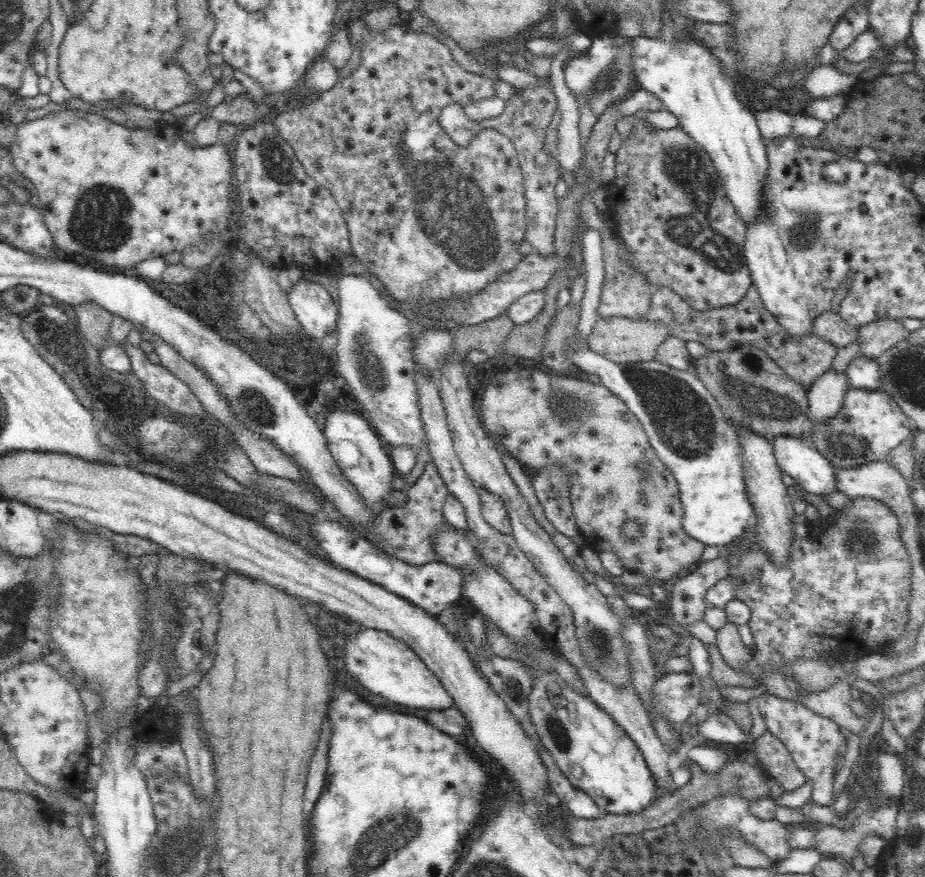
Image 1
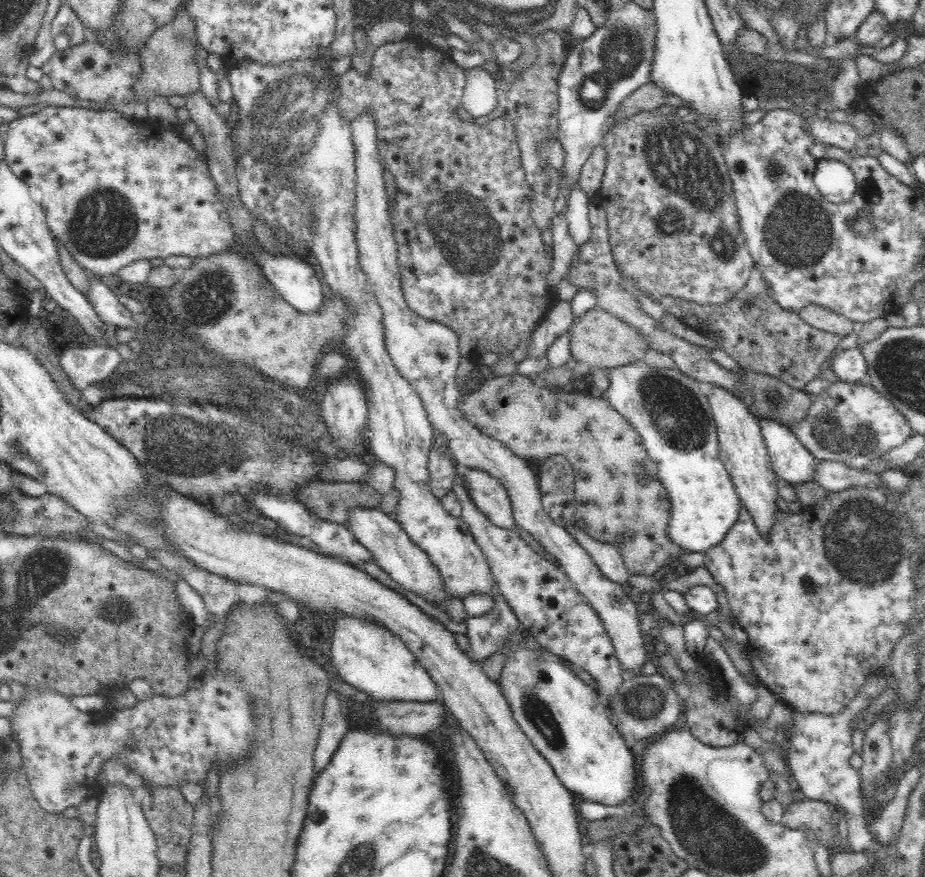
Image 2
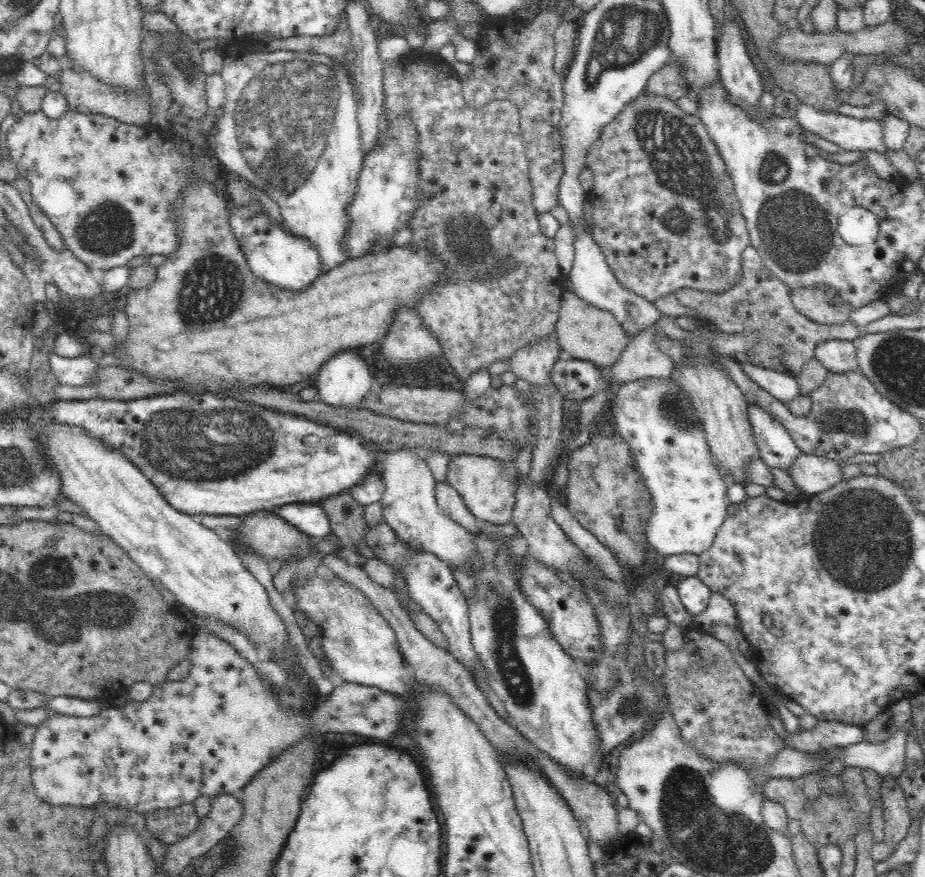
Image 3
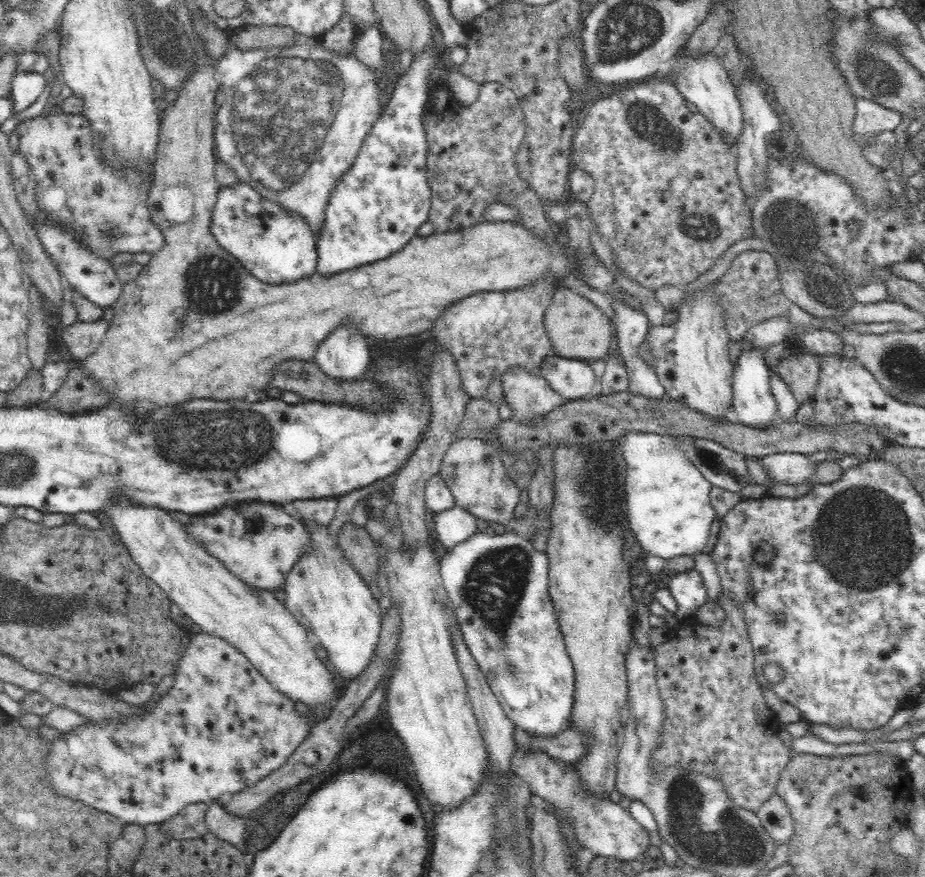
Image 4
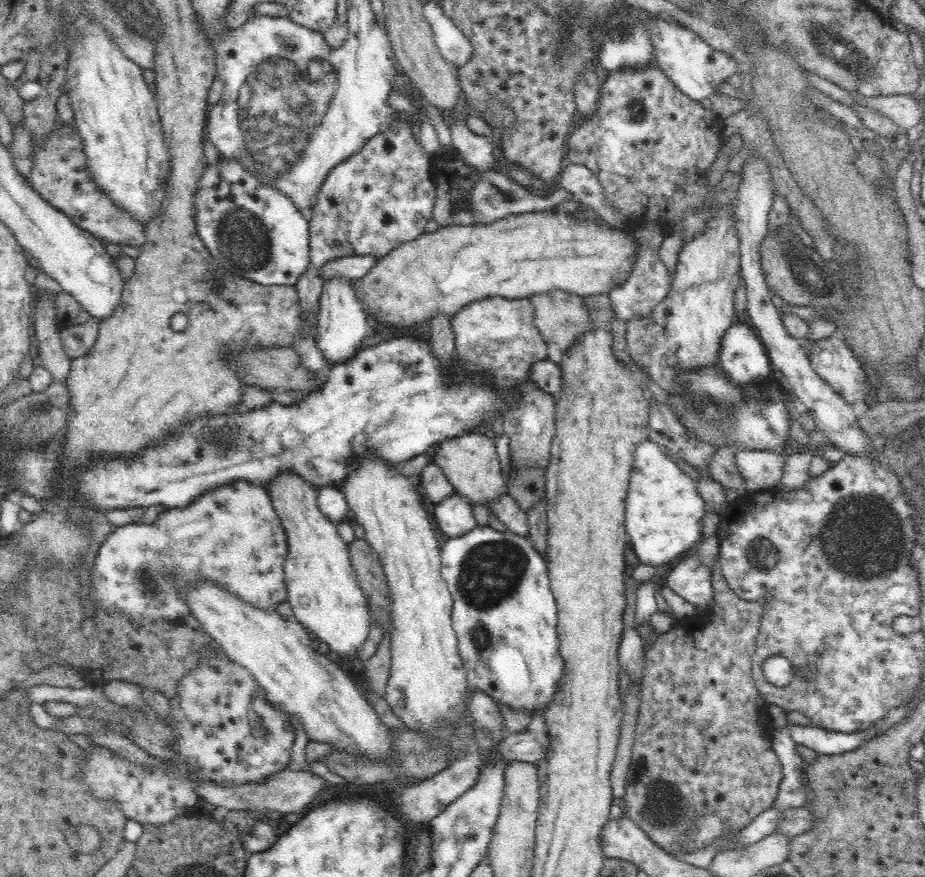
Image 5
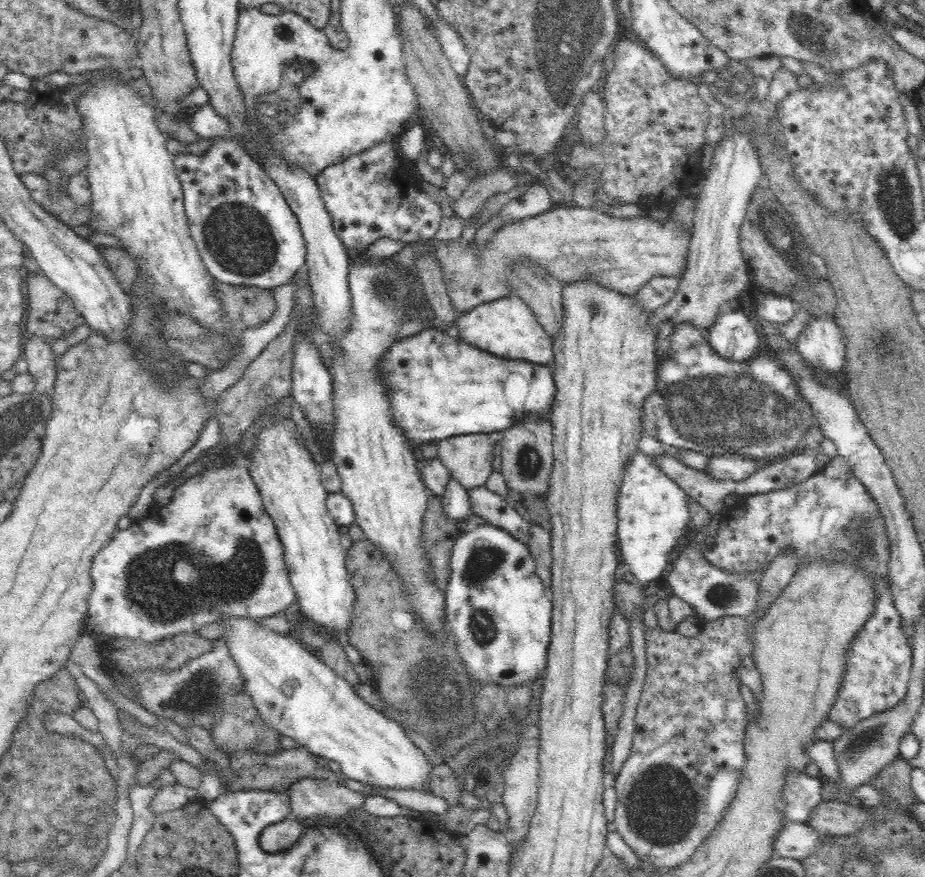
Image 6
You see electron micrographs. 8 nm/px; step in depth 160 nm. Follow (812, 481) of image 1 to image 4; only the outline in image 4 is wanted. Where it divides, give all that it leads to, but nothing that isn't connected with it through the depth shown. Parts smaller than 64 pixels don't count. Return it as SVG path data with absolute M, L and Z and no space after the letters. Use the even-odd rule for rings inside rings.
M744 343L742 354L738 356L734 365L734 374L732 379L732 406L738 414L738 422L748 425L752 428L762 428L771 425L777 405L770 391L770 374L772 370L764 361L764 351L752 347L750 343Z

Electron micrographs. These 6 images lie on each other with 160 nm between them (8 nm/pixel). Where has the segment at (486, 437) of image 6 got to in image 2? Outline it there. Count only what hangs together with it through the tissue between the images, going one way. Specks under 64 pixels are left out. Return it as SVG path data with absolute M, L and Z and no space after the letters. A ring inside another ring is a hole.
M468 469L461 474L461 479L478 510L496 526L503 529L516 526L507 490L496 477L488 471Z

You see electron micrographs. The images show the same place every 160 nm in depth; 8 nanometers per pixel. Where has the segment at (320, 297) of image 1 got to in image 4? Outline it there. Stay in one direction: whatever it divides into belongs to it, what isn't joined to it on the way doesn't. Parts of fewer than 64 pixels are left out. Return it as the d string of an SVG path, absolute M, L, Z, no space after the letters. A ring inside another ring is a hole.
M238 182L228 188L220 188L218 200L212 211L210 223L212 236L224 250L244 266L254 277L268 284L294 283L297 280L311 277L318 268L316 237L308 221L298 213L290 213L280 203L264 199L250 184Z

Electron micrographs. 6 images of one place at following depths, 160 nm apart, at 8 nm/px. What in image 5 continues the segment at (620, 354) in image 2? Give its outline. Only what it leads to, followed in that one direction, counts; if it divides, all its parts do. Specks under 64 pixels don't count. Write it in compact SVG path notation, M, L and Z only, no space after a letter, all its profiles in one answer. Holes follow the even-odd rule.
M552 289L549 293L535 294L529 297L534 307L536 326L546 344L554 344L554 350L561 352L550 352L550 360L559 364L563 360L563 354L579 336L591 329L591 318L585 309L583 297L578 294L569 293L560 289Z

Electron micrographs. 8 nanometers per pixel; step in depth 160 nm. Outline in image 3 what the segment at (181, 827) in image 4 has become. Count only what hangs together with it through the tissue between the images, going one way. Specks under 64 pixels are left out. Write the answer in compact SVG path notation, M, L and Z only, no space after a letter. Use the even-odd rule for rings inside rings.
M193 803L180 804L176 808L152 810L146 817L149 835L174 846L175 842L186 838L196 830L200 817L196 814Z

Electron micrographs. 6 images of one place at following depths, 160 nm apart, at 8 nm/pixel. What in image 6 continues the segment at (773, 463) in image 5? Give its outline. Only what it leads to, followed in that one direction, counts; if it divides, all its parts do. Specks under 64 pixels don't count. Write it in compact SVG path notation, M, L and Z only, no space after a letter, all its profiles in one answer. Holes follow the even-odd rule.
M720 454L709 458L705 472L712 478L744 480L755 473L757 458L740 454Z

